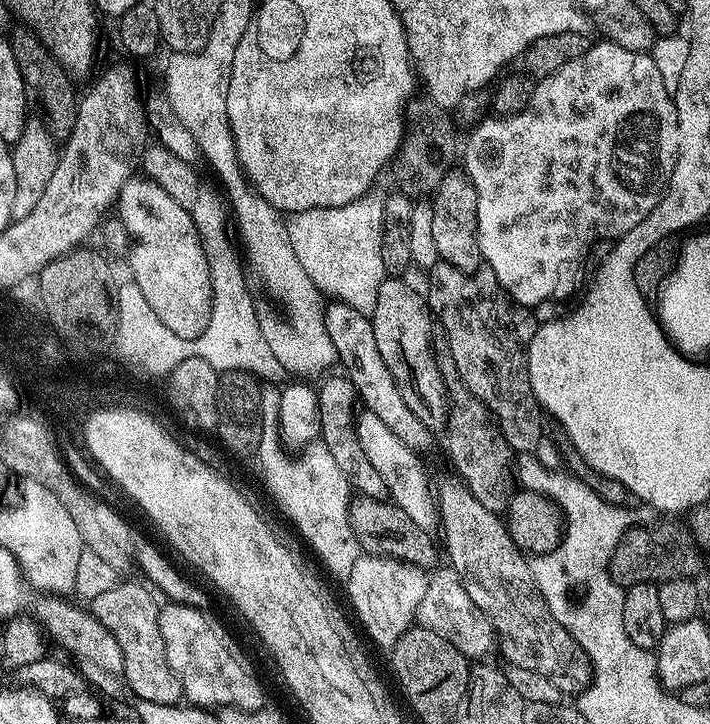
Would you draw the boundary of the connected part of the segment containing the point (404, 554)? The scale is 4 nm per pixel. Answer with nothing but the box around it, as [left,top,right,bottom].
[348,494,437,570]

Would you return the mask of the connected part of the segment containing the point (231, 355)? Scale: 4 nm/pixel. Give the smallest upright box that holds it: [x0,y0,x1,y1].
[188,227,290,386]

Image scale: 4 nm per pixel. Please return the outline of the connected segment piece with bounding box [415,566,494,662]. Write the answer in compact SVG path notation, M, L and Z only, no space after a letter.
M450 566L437 567L429 575L426 595L422 597L422 602L416 611L415 623L426 630L434 630L434 634L446 638L446 642L450 642L450 646L454 646L454 650L468 657L469 661L479 661L487 657L484 655L491 648L493 651L494 633L491 622L482 610L474 606L470 594L466 594L462 578Z

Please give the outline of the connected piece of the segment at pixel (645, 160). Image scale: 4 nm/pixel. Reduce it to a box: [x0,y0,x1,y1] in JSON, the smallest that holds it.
[462,42,678,306]

